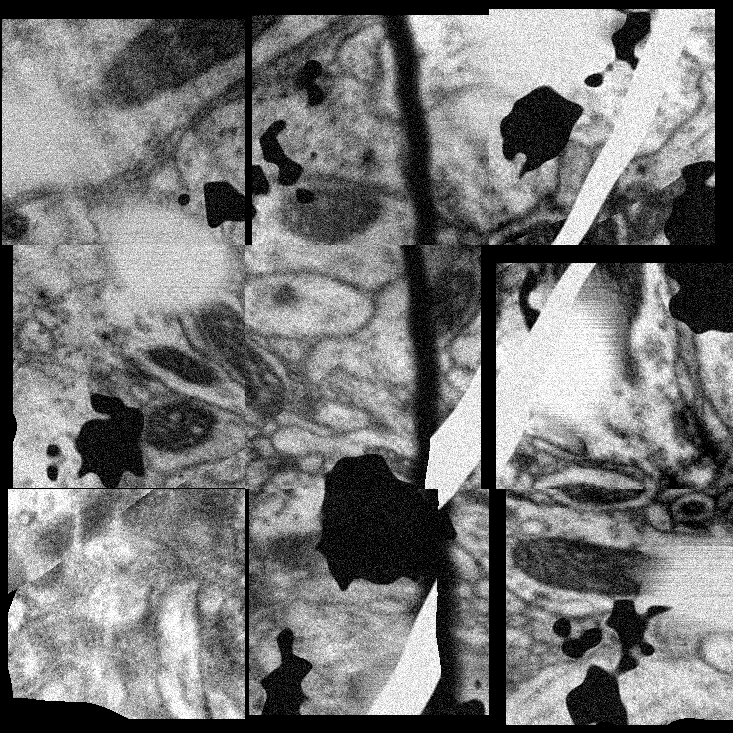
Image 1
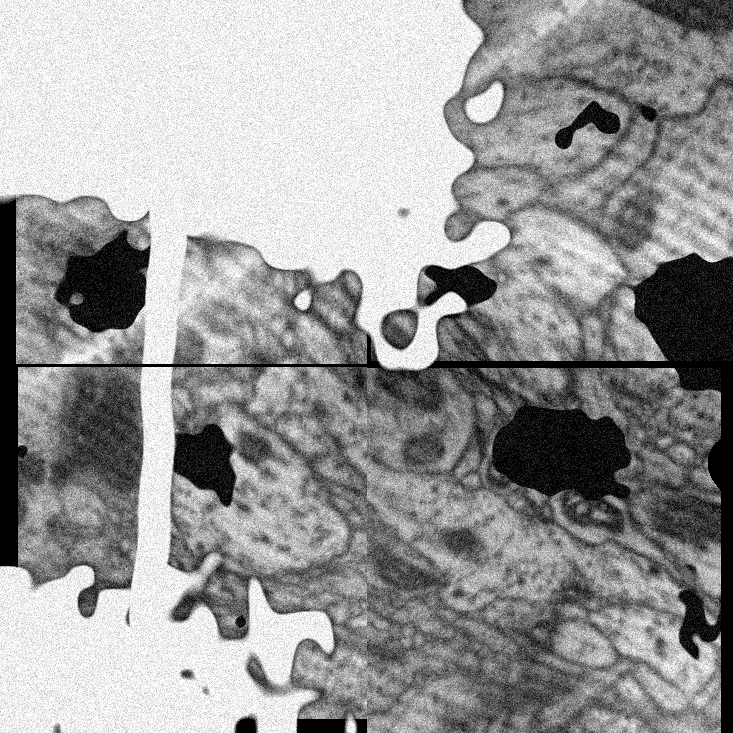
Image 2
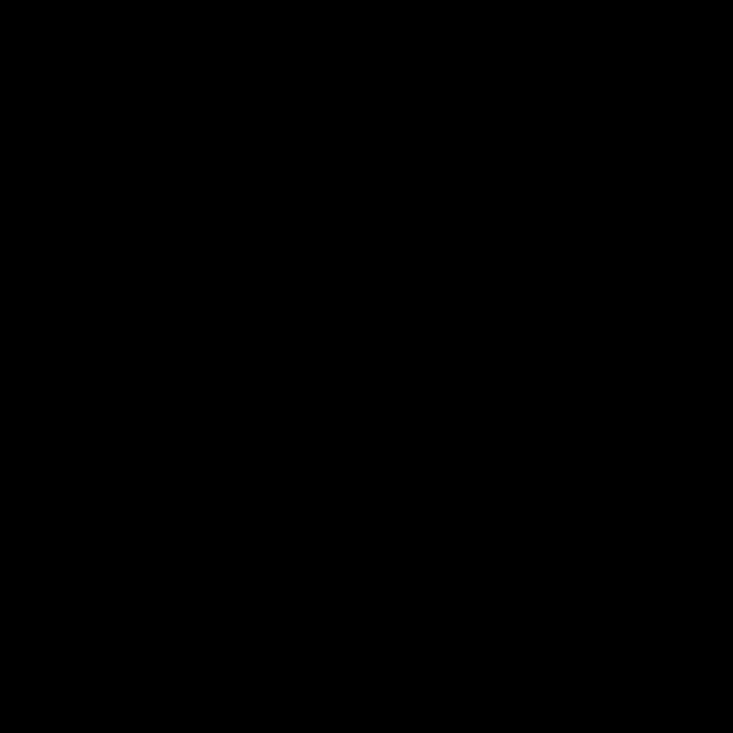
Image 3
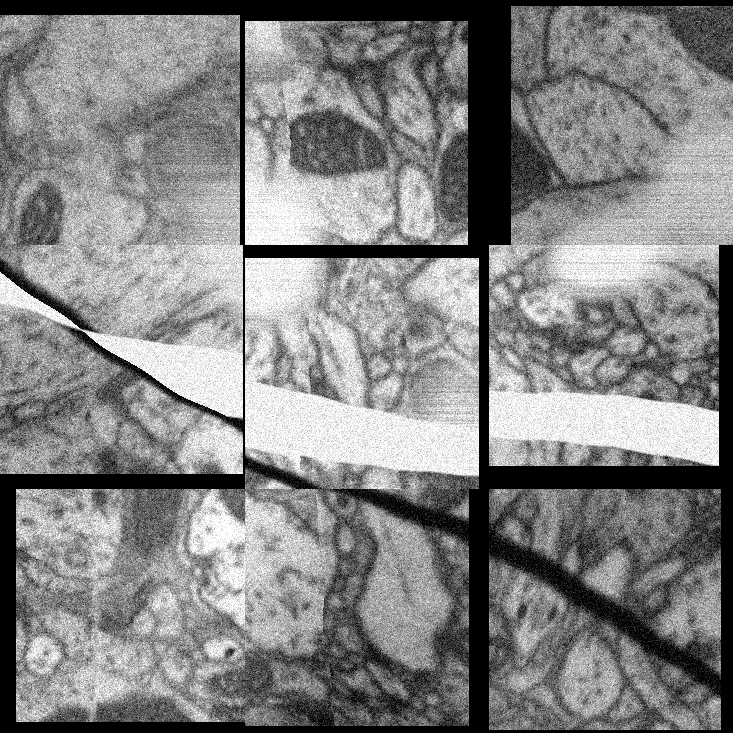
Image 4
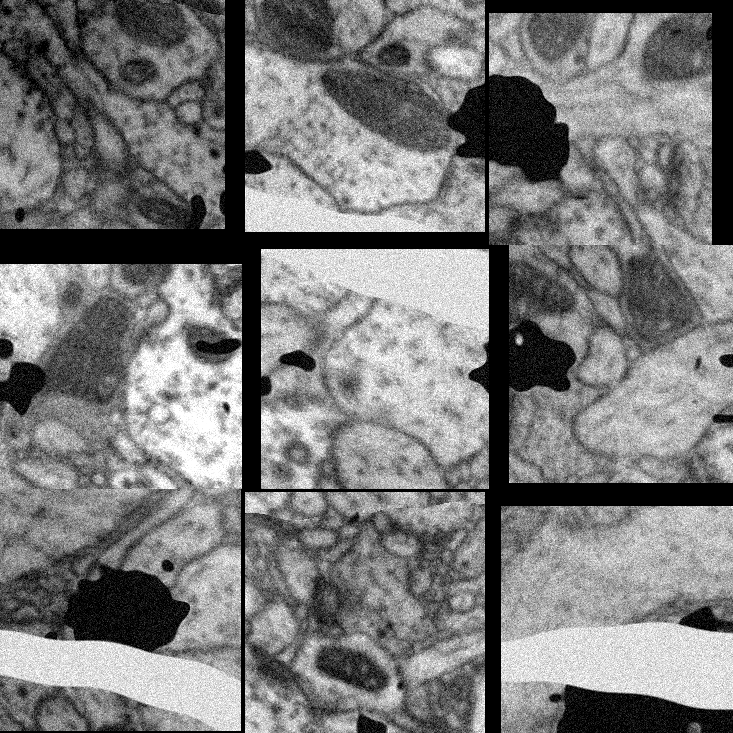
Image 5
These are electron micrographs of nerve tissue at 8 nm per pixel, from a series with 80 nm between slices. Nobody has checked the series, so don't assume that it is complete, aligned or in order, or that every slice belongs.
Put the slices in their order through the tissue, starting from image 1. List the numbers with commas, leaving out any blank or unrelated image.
1, 2, 5, 4

